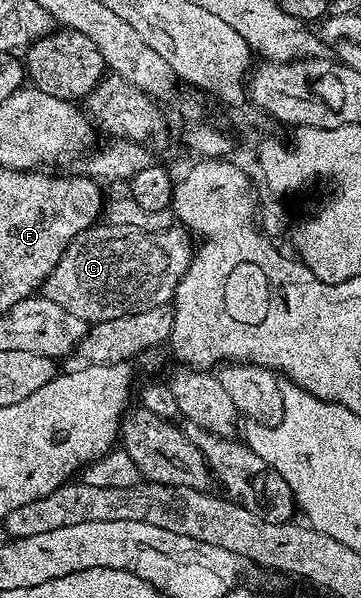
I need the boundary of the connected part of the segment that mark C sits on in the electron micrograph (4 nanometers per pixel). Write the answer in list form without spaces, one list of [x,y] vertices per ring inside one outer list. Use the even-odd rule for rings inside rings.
[[[96,224],[68,244],[61,260],[57,260],[57,268],[53,268],[44,280],[41,294],[89,324],[117,320],[117,316],[133,316],[133,312],[166,306],[174,299],[175,289],[189,268],[192,253],[192,235],[182,228],[145,232],[145,228],[133,228],[133,224]]]

